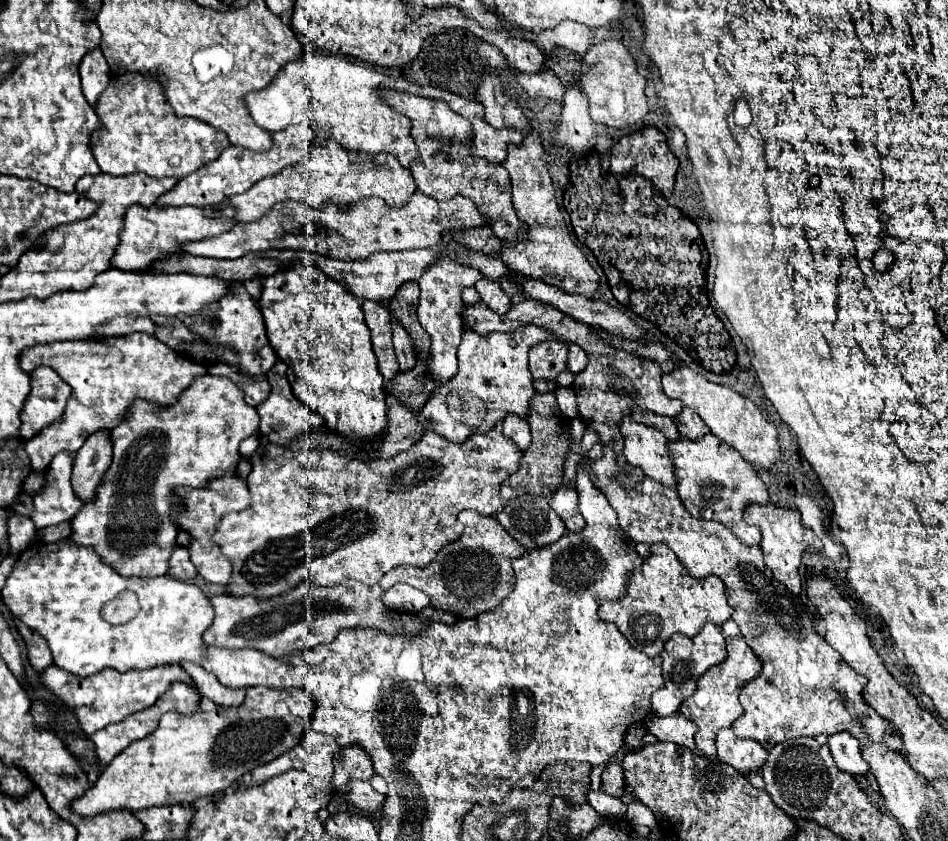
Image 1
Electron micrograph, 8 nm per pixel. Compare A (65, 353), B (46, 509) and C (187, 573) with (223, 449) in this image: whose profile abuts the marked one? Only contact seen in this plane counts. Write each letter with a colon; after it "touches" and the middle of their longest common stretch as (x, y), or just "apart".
A: touches (155, 404)
B: touches (77, 512)
C: touches (169, 558)

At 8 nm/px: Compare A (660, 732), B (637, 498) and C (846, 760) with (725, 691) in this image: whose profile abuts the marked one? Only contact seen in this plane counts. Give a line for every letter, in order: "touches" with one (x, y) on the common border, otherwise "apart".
A: touches (694, 724)
B: touches (747, 680)
C: apart

